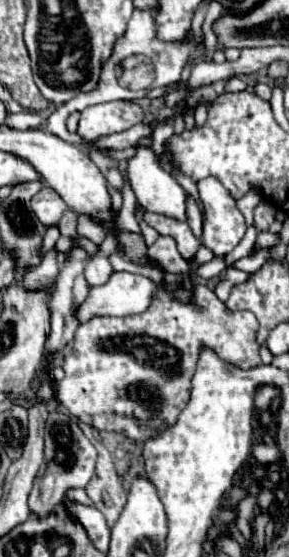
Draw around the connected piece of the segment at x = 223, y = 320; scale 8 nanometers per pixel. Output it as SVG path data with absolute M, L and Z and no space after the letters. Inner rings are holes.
M195 285L193 287L193 303L181 303L177 299L171 299L167 295L163 297L155 297L153 305L145 311L145 313L137 313L137 315L127 315L127 317L93 317L89 319L89 323L79 325L75 339L73 339L73 347L71 353L65 357L63 361L63 371L65 377L57 383L57 399L59 403L77 419L81 419L83 423L89 423L91 427L95 427L97 431L113 431L113 433L121 433L123 437L135 441L135 443L145 443L145 439L153 439L153 435L159 435L165 427L171 427L173 423L177 423L179 413L187 407L189 403L189 393L191 393L191 377L195 373L195 365L199 361L199 355L203 349L211 349L219 355L219 359L223 359L225 363L233 365L233 367L241 367L241 369L249 369L249 367L257 367L261 363L259 357L259 345L255 341L255 333L257 333L257 319L251 311L229 311L225 307L225 303L221 303L217 299L217 295L205 287L205 285Z

